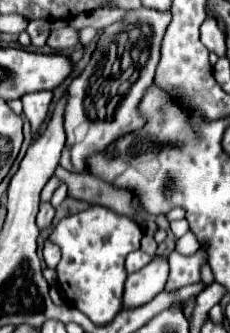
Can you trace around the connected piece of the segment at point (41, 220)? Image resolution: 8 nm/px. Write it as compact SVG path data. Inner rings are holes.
M42 203L40 205L40 213L38 213L38 219L36 219L36 225L40 231L48 229L54 221L54 207L50 203Z

